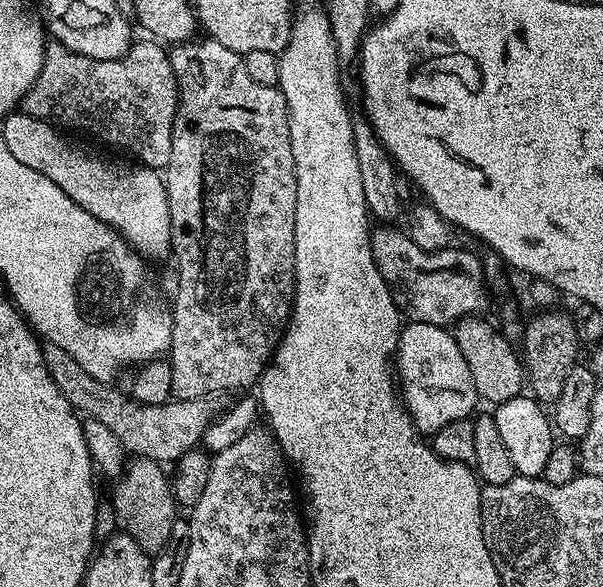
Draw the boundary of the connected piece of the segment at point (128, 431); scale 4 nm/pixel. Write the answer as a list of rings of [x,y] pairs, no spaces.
[[[49,343],[42,345],[44,367],[48,367],[48,375],[52,375],[52,383],[60,387],[60,395],[68,399],[75,413],[83,418],[100,419],[104,427],[109,427],[112,435],[120,439],[127,454],[135,458],[146,458],[159,463],[177,463],[189,449],[195,448],[201,442],[206,429],[213,423],[217,414],[224,408],[223,398],[197,397],[191,401],[171,399],[159,405],[145,405],[131,399],[125,392],[122,393],[109,381],[92,379],[68,351],[60,351],[60,347]]]

